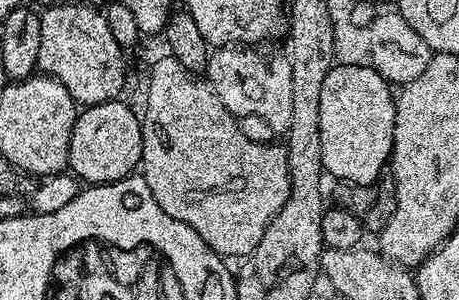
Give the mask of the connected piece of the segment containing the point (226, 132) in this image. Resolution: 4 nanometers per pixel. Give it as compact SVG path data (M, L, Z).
M168 53L163 54L163 59L156 60L150 67L150 84L146 87L146 112L141 112L140 122L142 124L140 174L148 185L150 197L156 201L156 205L160 209L164 209L164 213L168 213L168 217L176 217L192 229L196 229L196 233L200 233L200 237L204 237L206 244L217 255L223 257L250 255L256 249L256 245L260 245L260 237L264 237L264 231L272 221L272 217L276 217L276 213L280 213L284 201L288 201L290 196L290 174L288 173L288 157L285 146L279 145L277 142L257 143L252 141L240 130L238 120L231 117L228 109L224 109L220 97L216 97L216 93L205 78L199 77L195 72L186 71L184 65L180 65L180 61L176 61Z

